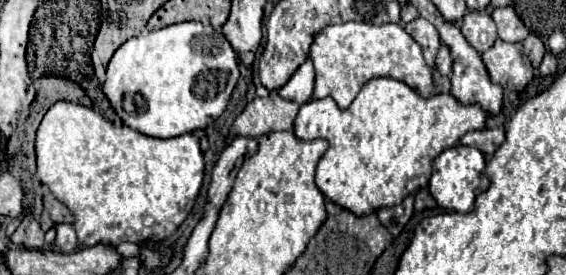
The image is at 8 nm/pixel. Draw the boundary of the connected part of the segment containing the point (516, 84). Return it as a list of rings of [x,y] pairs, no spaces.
[[[496,39],[496,43],[482,53],[484,65],[492,83],[498,83],[512,91],[522,91],[534,77],[530,59],[522,53],[520,43],[506,43]]]

